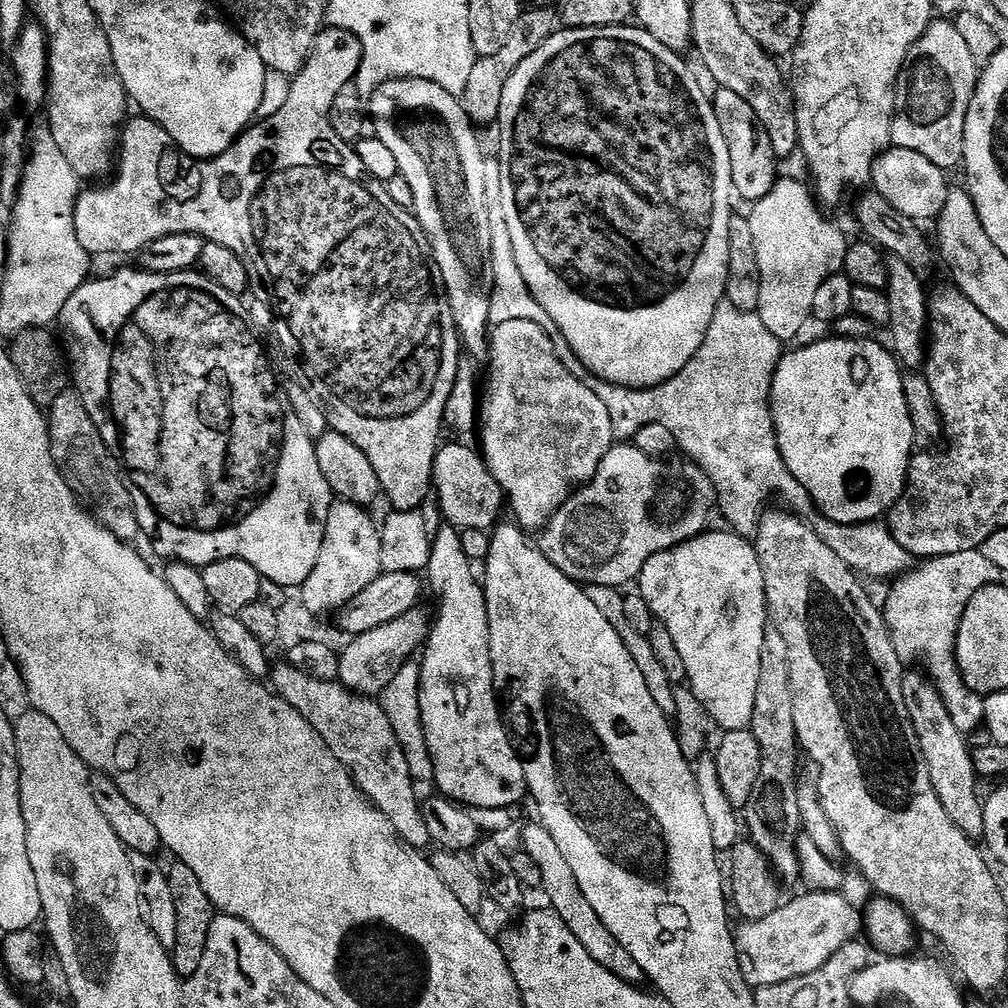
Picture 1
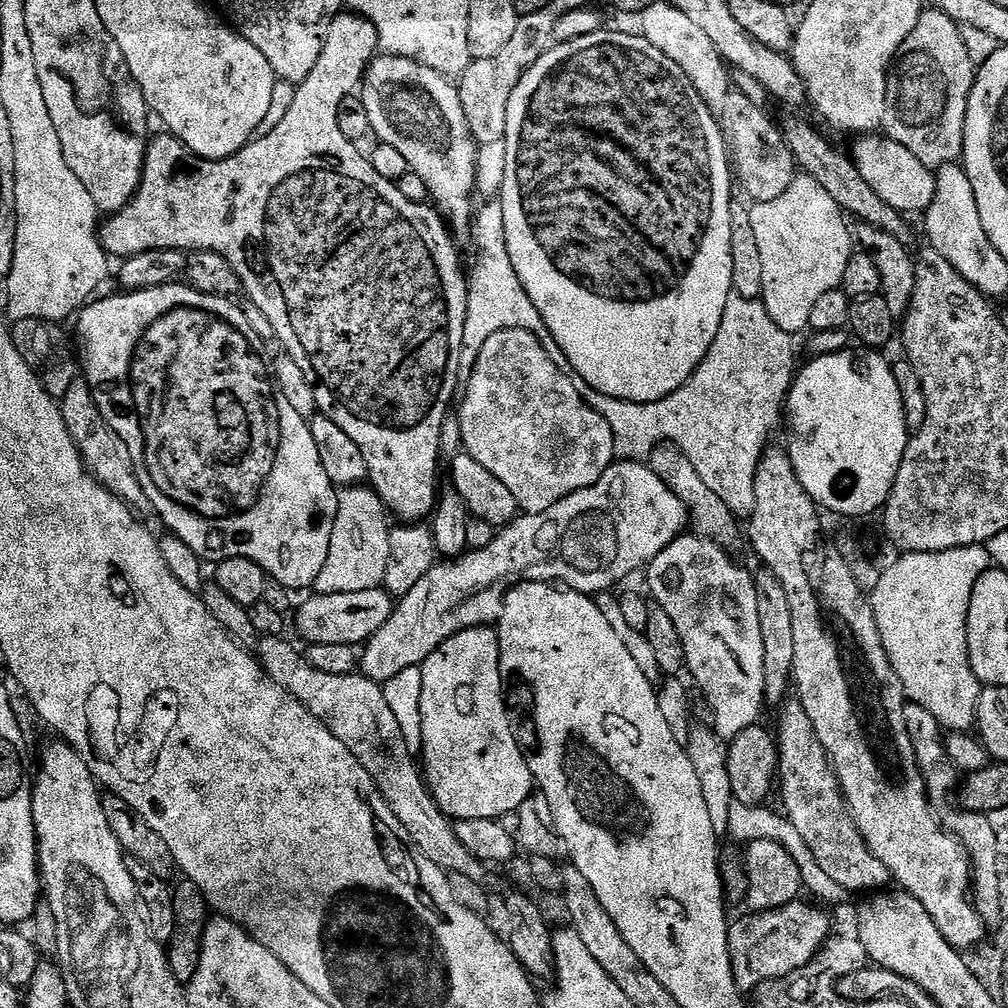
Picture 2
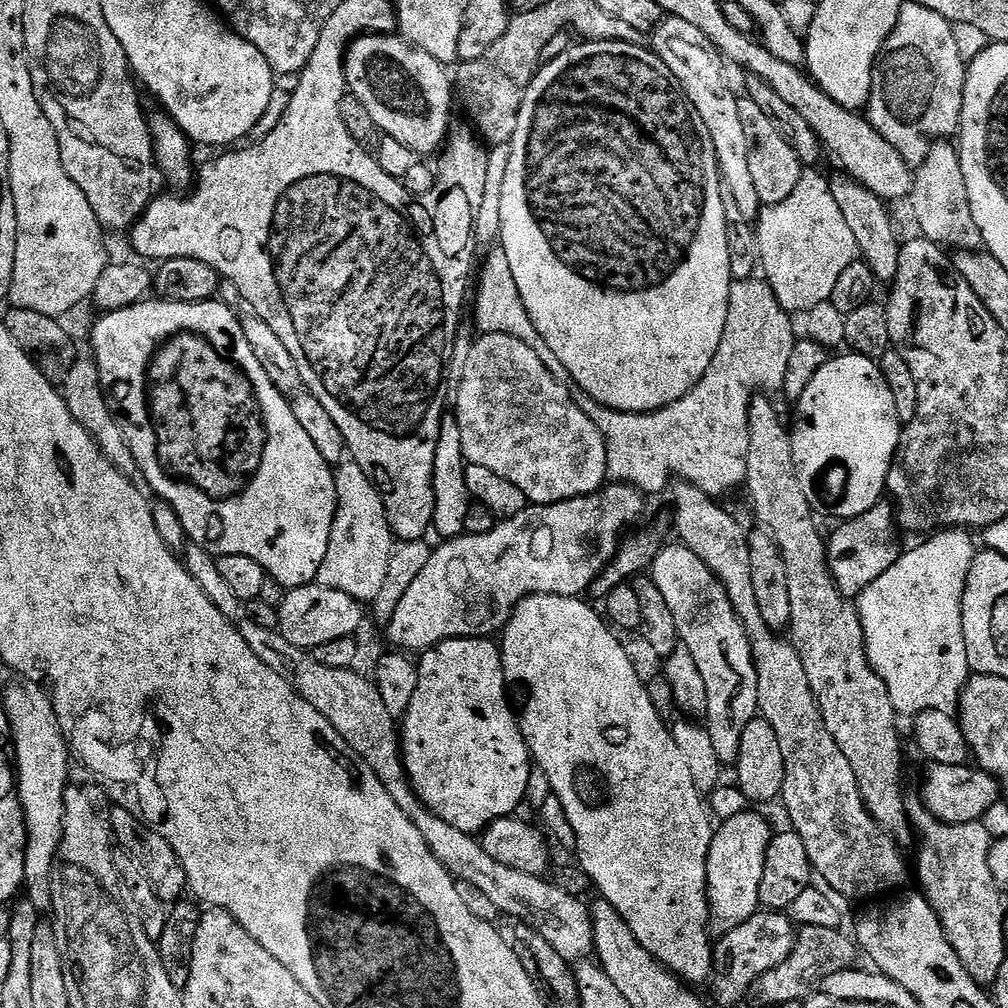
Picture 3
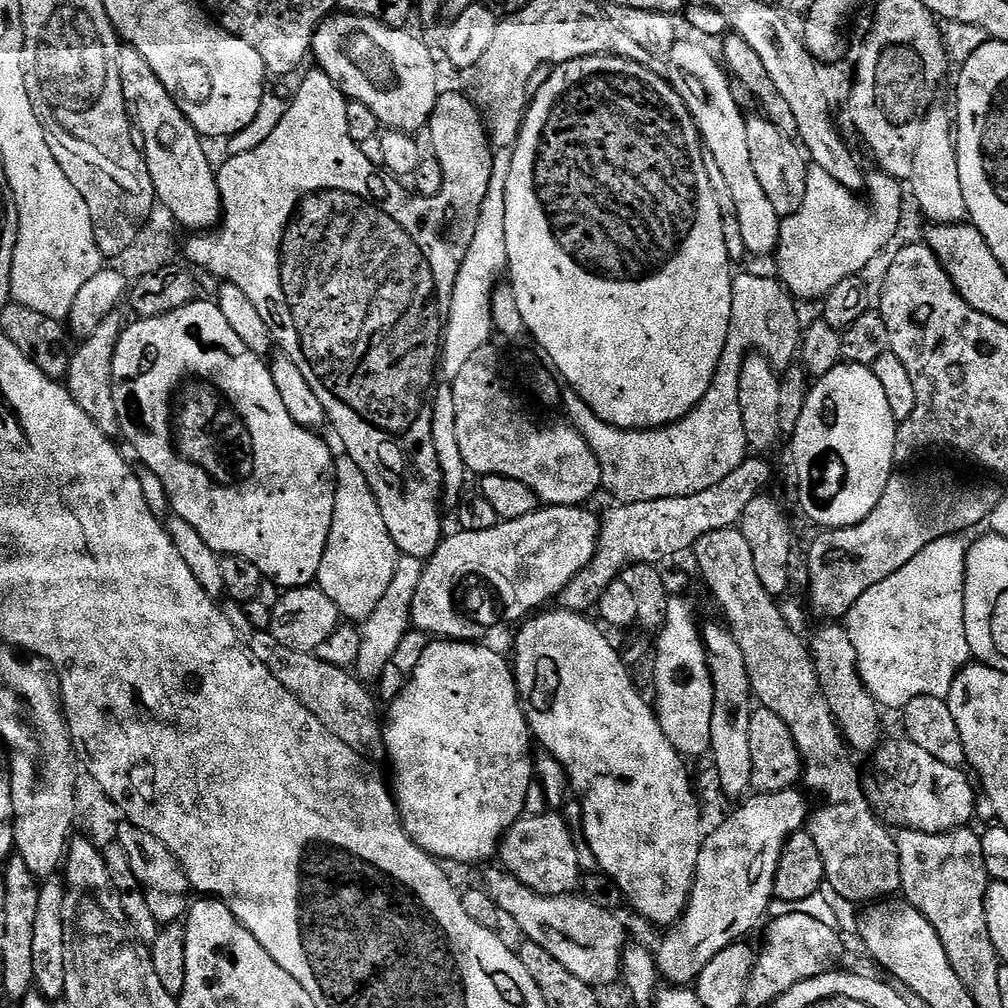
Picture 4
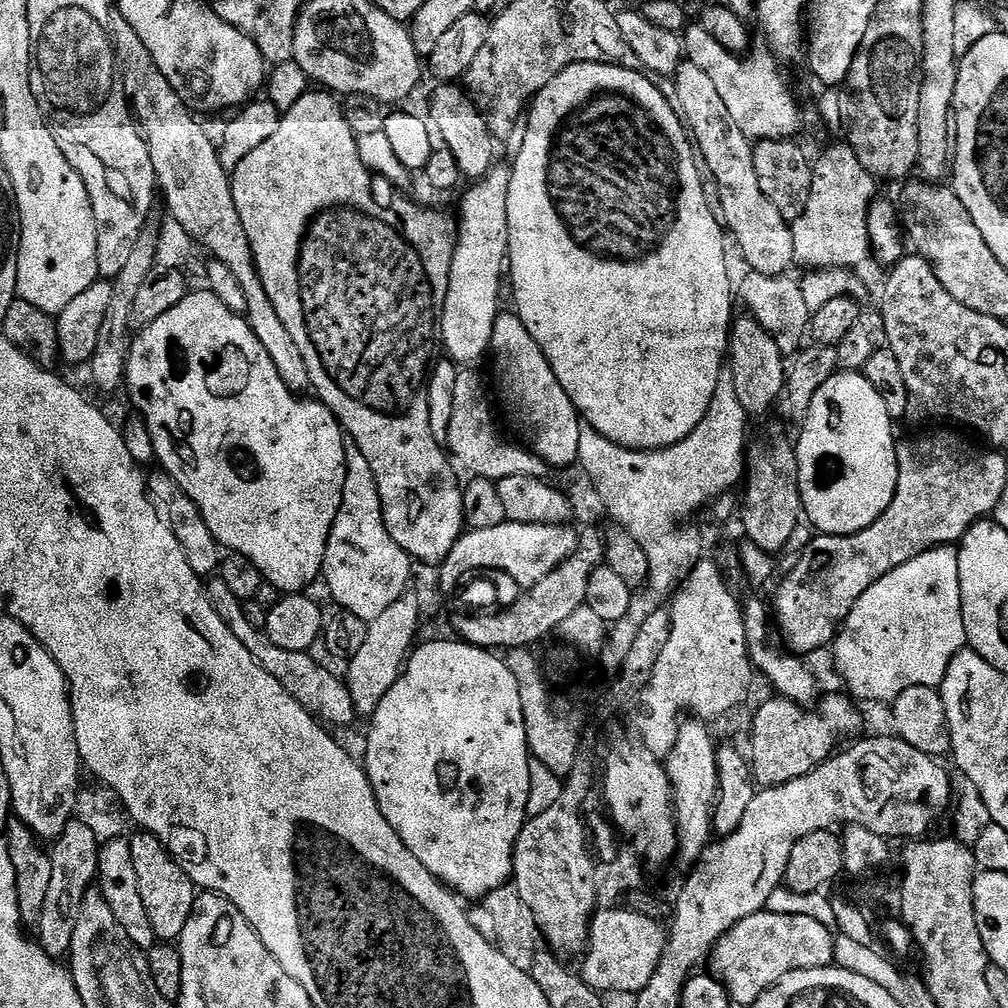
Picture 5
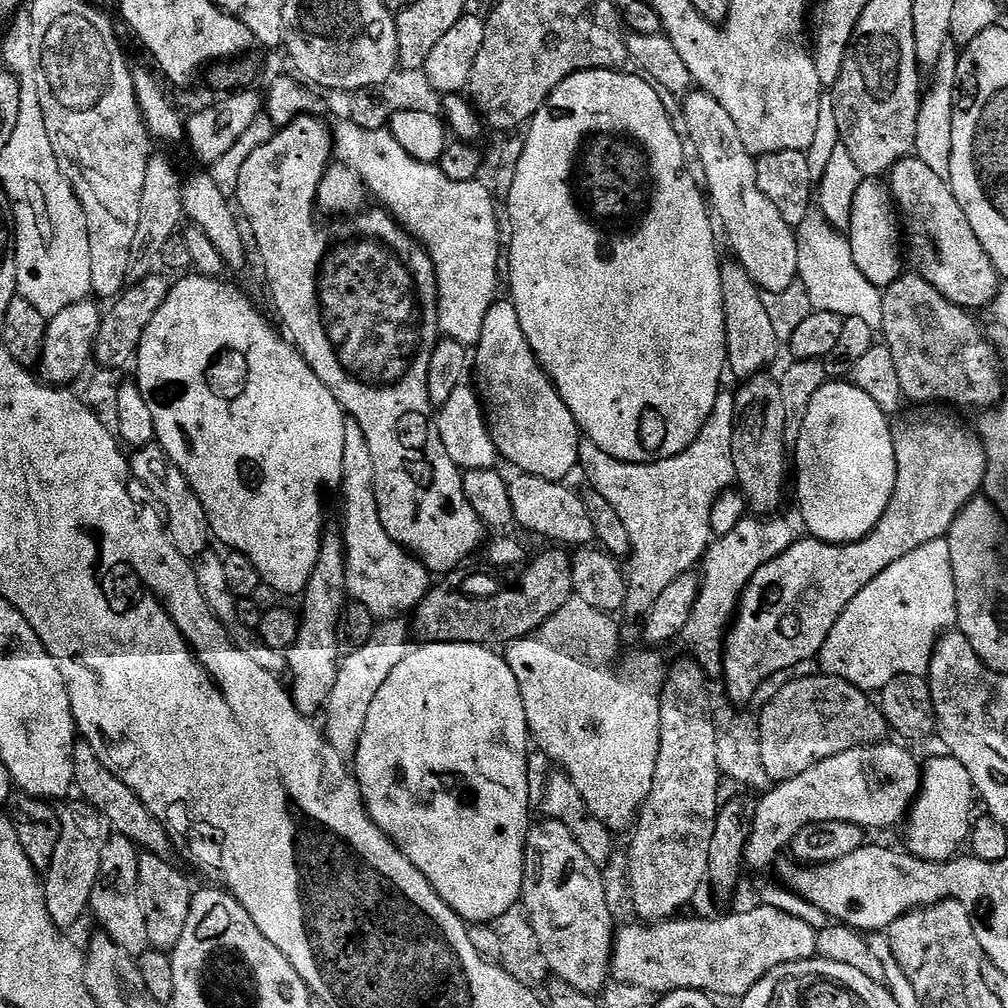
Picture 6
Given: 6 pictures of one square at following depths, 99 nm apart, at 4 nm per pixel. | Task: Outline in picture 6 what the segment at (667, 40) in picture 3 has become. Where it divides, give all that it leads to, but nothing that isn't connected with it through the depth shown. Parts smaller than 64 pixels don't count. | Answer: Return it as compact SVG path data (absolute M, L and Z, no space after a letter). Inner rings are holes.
M693 90L683 97L682 103L686 123L706 169L711 211L724 219L728 240L736 251L735 259L747 270L761 292L790 290L800 275L796 233L793 225L782 222L782 214L774 210L774 202L758 190L757 157L746 150L746 142L742 142L734 118L726 114L718 98L703 90Z

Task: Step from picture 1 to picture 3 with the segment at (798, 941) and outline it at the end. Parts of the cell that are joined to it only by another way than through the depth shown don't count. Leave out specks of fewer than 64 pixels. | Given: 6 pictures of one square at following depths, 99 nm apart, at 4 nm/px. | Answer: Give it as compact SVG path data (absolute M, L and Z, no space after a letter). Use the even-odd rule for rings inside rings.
M761 910L755 912L742 926L730 930L719 937L714 948L714 985L716 984L716 1000L720 1004L744 1004L750 986L766 974L766 970L774 970L774 966L782 966L796 945L798 928L795 923L780 910Z

